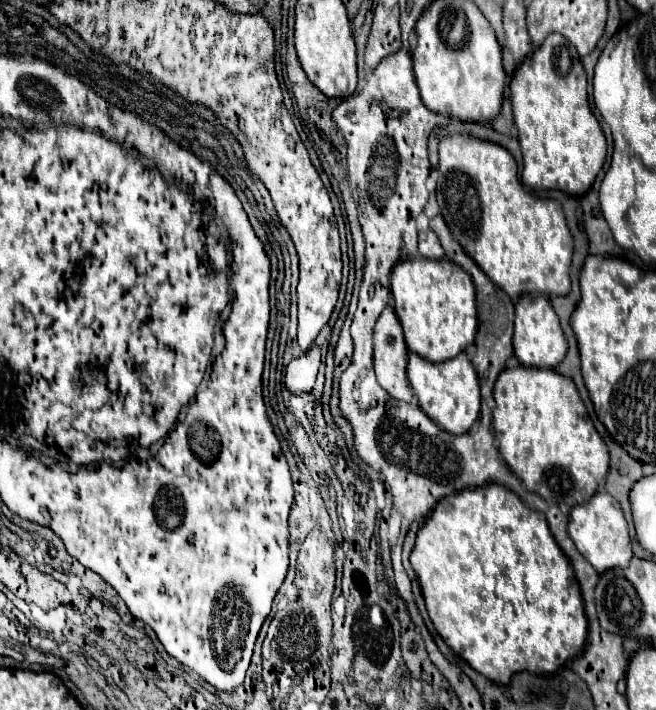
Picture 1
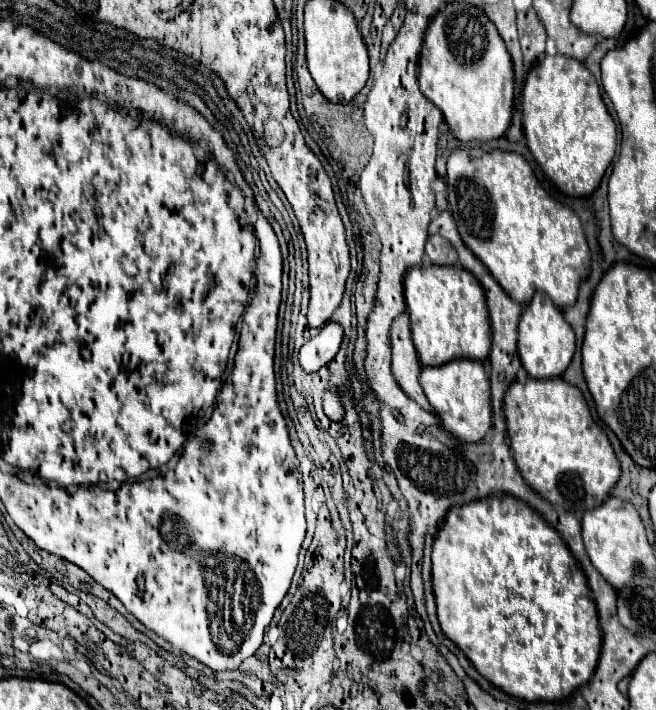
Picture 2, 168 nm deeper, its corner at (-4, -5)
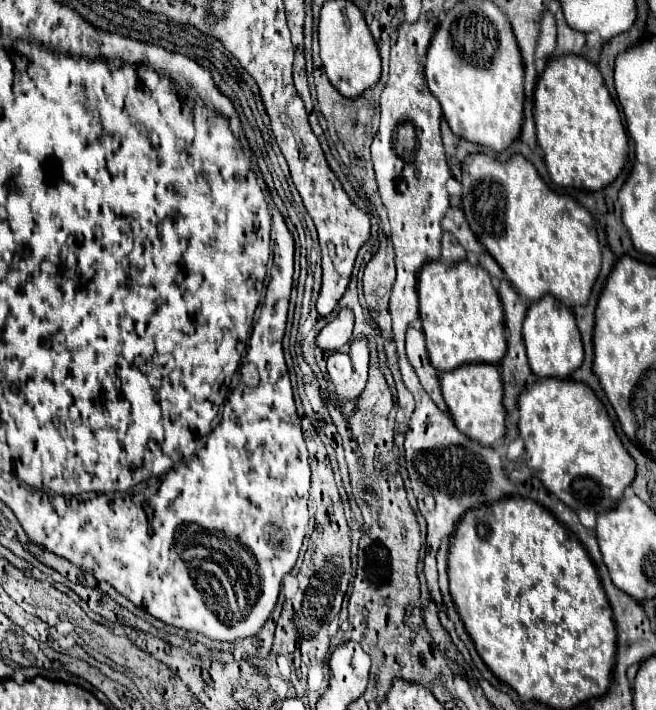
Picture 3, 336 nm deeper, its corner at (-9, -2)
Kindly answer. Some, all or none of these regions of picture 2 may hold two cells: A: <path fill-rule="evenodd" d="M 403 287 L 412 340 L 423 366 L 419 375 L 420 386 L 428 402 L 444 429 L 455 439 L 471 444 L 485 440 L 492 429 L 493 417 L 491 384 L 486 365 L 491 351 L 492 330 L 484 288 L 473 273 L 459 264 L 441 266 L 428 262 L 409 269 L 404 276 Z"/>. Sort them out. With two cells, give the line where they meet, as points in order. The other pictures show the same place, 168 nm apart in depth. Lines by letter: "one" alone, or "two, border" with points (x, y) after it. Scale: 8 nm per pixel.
A: two, border (485, 363), (477, 359), (455, 358), (437, 366), (423, 367)

